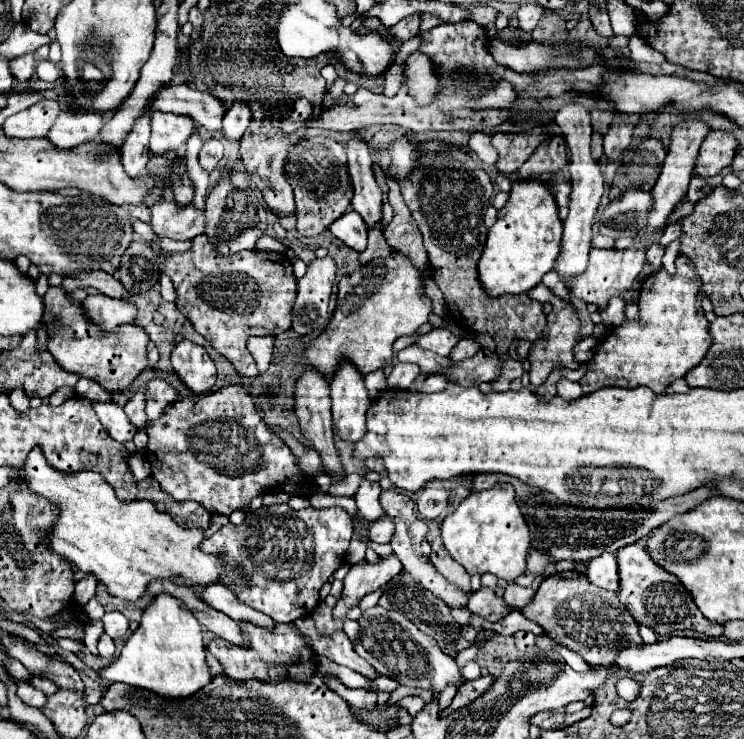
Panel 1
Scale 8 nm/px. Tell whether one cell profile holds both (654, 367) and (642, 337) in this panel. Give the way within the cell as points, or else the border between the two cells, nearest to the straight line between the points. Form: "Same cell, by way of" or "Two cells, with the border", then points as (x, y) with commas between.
Same cell, by way of (656, 352)

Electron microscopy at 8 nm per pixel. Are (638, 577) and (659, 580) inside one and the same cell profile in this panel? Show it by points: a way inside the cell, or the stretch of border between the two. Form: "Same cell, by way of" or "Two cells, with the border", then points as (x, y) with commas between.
Same cell, by way of (650, 573)

